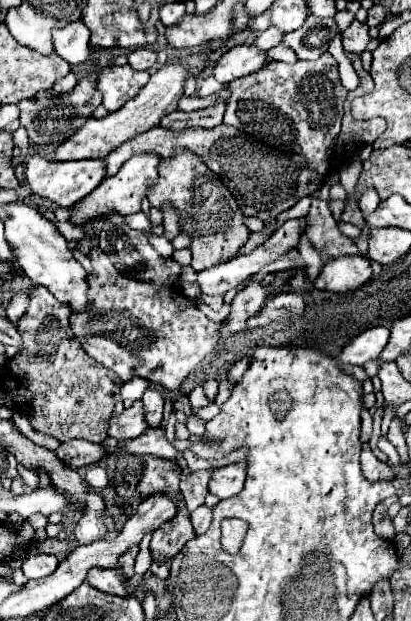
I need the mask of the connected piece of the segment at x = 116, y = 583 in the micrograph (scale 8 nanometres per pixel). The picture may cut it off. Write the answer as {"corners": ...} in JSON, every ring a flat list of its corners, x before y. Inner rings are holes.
{"corners":[[93,567,87,573,87,583,91,587,103,591,103,593,109,593,109,595,119,595,119,597,125,597,127,595,123,583,117,579,117,571,115,569]]}

